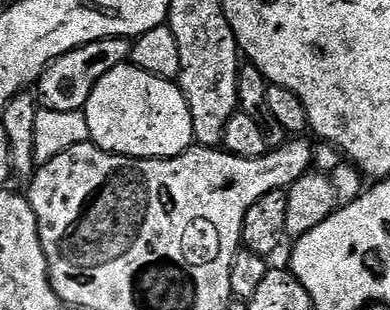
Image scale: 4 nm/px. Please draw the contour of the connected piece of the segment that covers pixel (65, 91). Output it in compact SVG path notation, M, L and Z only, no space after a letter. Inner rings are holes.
M100 39L77 47L74 51L63 53L63 57L55 60L35 84L40 106L44 110L59 113L82 110L86 101L91 97L95 85L99 85L99 81L103 77L107 77L107 73L111 73L111 69L122 66L130 55L129 39Z

